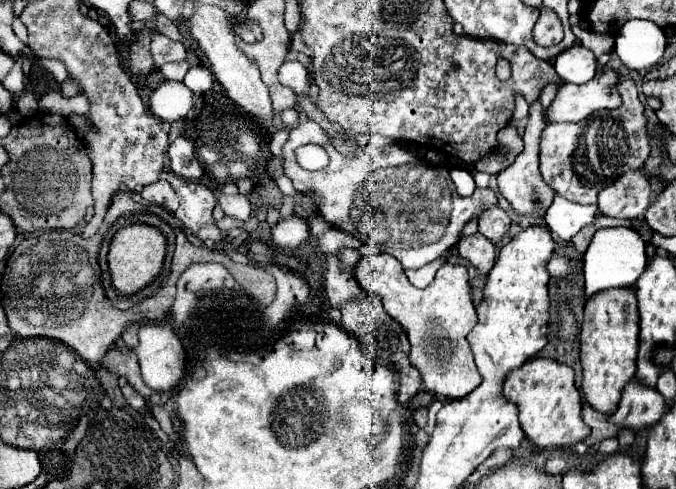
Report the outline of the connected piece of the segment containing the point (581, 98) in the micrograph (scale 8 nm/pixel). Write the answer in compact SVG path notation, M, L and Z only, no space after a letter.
M604 65L584 85L562 85L554 103L548 109L550 123L578 123L594 111L620 107L618 83L620 73Z

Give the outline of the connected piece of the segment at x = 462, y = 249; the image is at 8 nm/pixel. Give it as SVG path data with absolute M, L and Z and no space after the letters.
M480 233L464 237L458 243L458 253L472 267L476 267L476 271L480 275L488 275L488 271L496 263L496 247L484 235L480 235Z

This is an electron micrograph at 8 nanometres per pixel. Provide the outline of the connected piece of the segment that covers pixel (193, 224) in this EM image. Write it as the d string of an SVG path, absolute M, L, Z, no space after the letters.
M164 171L162 179L166 179L180 197L176 217L184 227L188 227L190 231L198 231L206 223L212 223L212 209L216 205L216 199L208 187L204 187L202 183L180 179L170 171Z

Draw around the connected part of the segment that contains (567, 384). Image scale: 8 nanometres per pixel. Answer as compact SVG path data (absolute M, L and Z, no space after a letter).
M544 357L526 361L522 367L506 375L504 397L516 403L520 425L526 437L538 447L566 449L590 435L588 425L582 421L582 395L574 387L574 371L564 363Z

